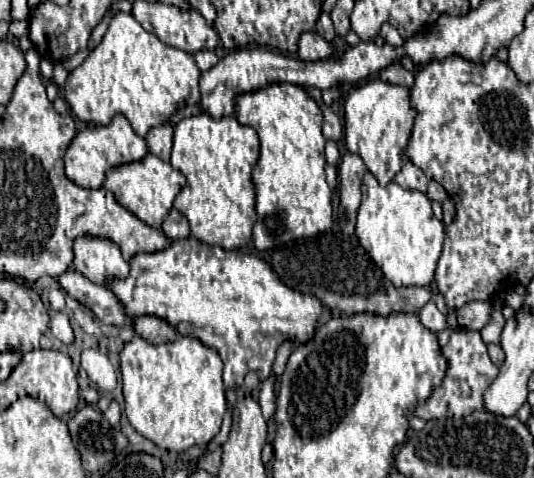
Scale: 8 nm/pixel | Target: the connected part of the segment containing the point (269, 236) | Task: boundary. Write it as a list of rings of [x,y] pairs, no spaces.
[[[267,84],[255,92],[235,96],[235,118],[253,126],[259,136],[261,154],[253,170],[253,182],[257,190],[257,224],[253,228],[253,246],[257,250],[273,250],[295,238],[309,238],[311,234],[322,234],[329,230],[333,222],[333,191],[325,180],[325,138],[321,134],[323,112],[319,104],[309,96],[303,86],[297,84]]]

